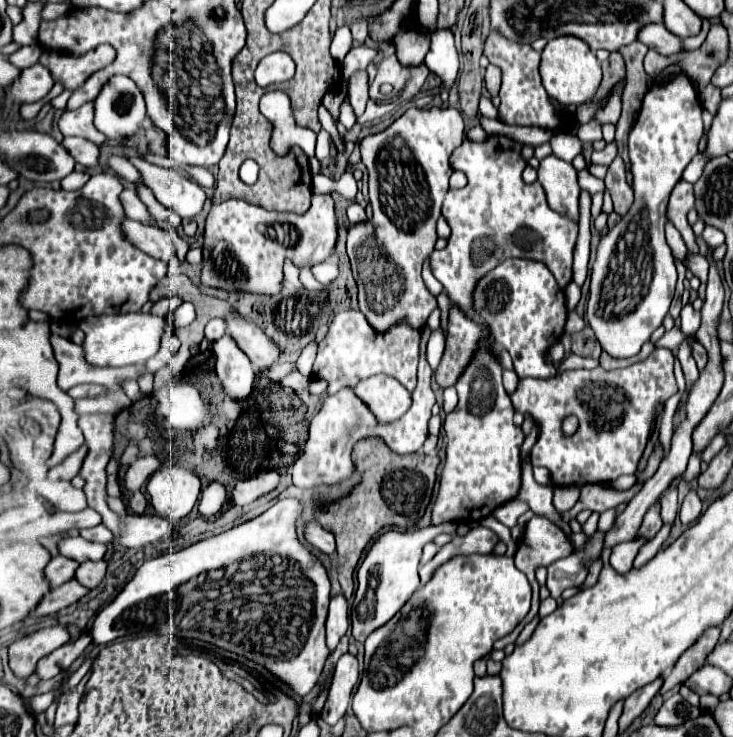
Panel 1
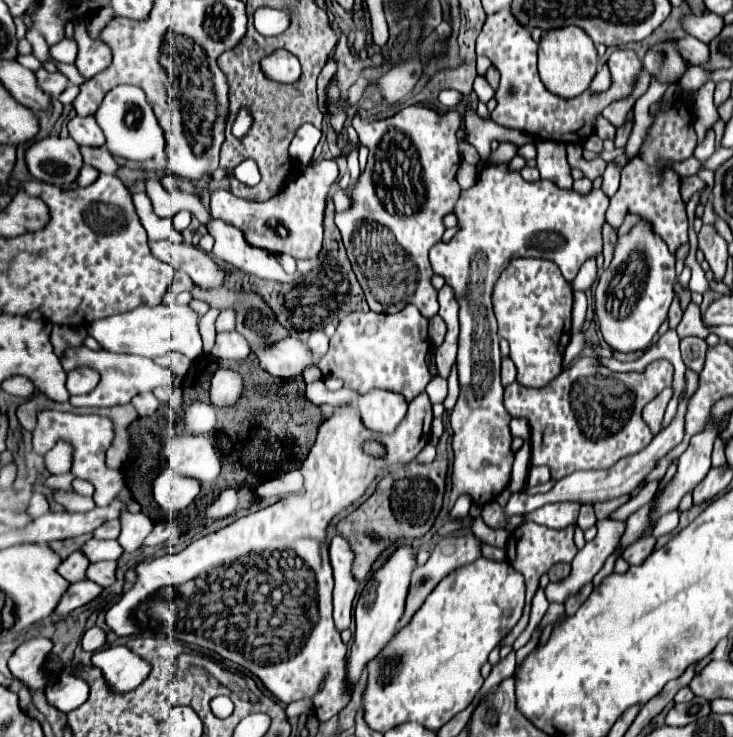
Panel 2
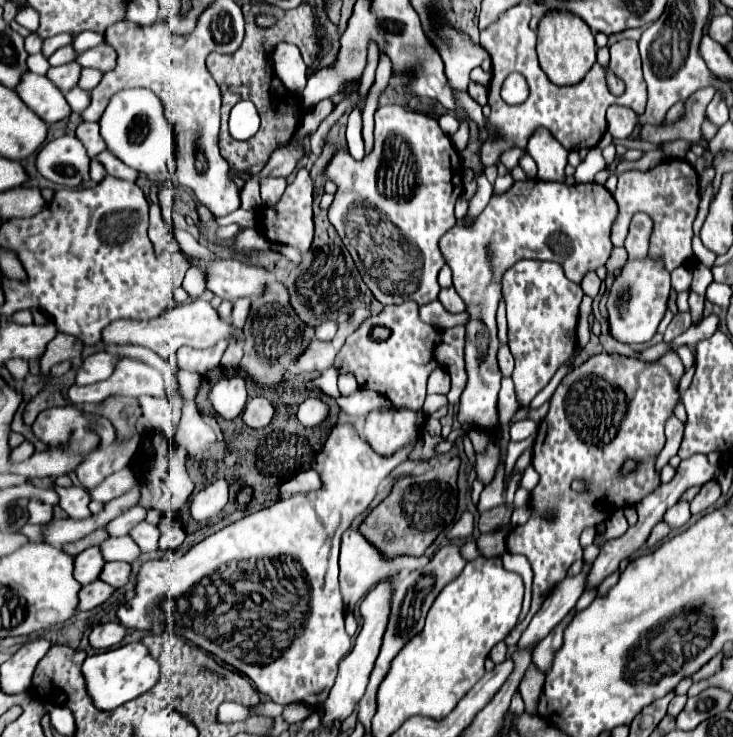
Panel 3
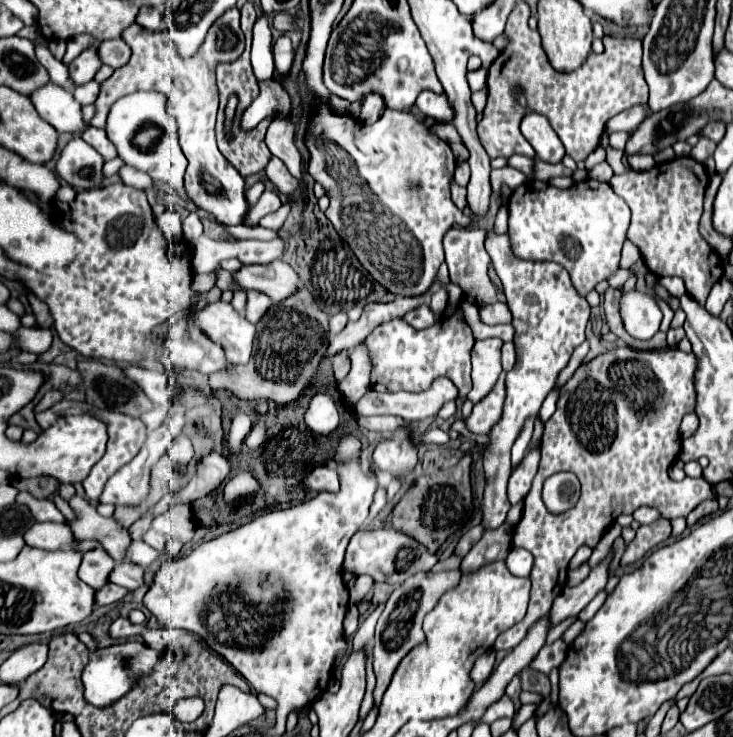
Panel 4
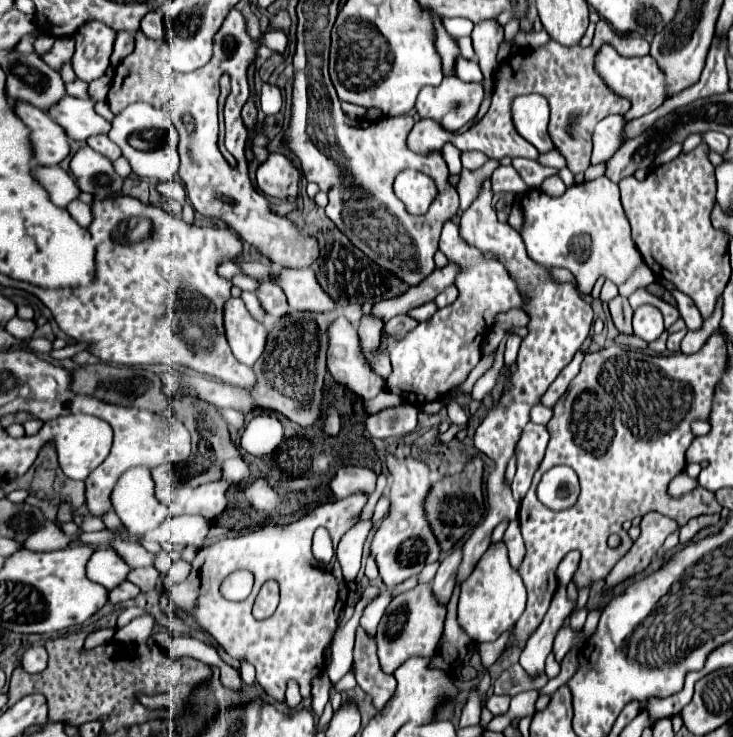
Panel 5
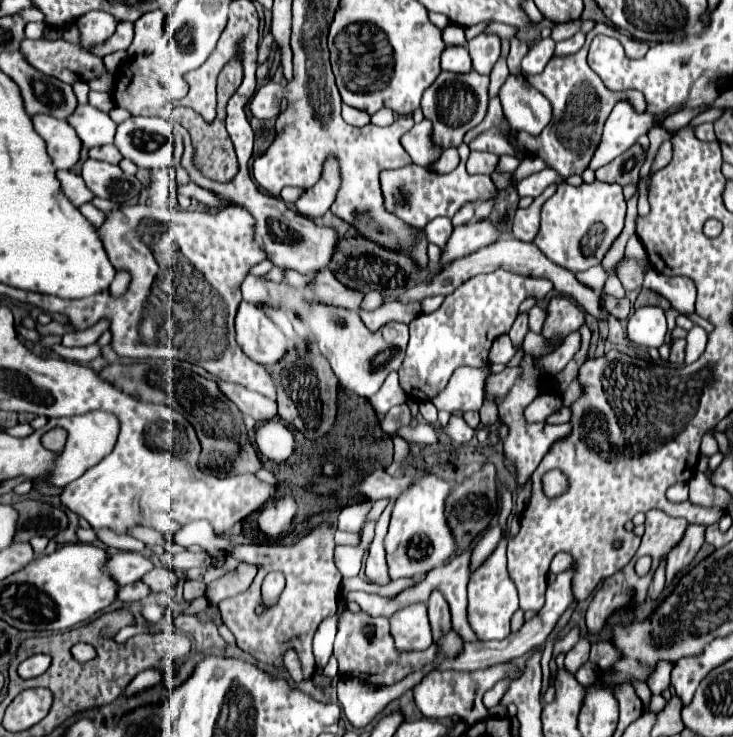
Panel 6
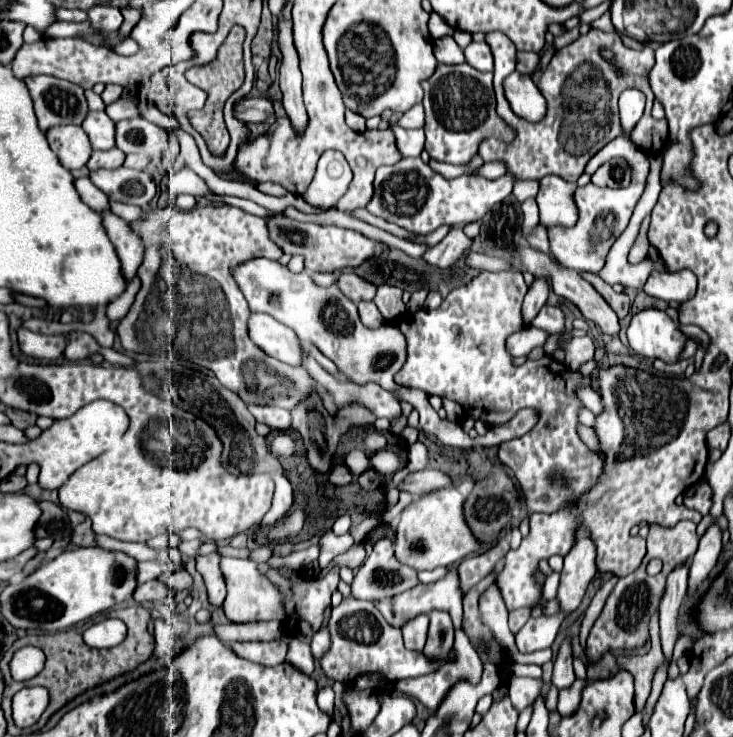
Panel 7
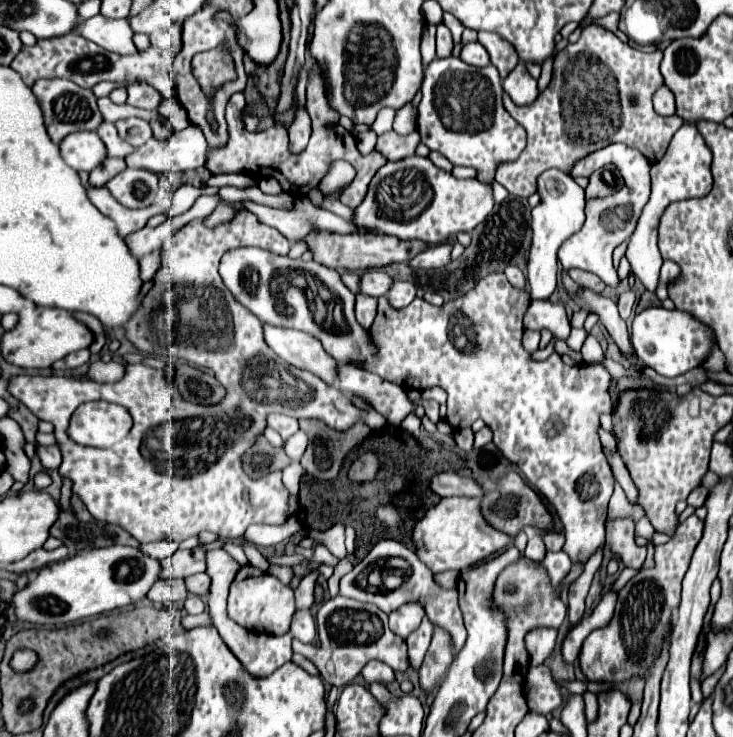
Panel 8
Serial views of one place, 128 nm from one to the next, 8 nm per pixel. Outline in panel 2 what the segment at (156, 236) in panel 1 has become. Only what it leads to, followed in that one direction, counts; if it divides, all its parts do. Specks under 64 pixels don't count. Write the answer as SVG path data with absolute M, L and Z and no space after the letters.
M160 240L150 242L150 250L162 262L174 266L176 270L184 270L202 290L216 290L224 286L226 270L212 262L212 258L204 250L192 244L174 244L168 240Z

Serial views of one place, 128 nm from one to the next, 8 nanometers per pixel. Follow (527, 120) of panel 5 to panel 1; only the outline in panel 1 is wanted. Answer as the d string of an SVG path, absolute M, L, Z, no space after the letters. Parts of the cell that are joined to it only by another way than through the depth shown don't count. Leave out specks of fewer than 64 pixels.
M554 154L546 156L538 168L538 182L546 190L546 198L552 210L578 220L580 186L576 180L576 170L570 162L564 162Z

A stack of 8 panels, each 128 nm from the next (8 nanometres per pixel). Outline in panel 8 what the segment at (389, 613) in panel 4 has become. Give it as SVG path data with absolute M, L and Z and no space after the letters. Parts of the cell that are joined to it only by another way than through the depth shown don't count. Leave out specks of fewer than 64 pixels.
M424 618L420 628L414 630L408 638L406 638L406 644L408 644L408 658L410 658L410 666L414 670L420 670L422 666L422 660L424 660L424 654L430 646L430 640L432 640L432 634L434 634L434 624Z

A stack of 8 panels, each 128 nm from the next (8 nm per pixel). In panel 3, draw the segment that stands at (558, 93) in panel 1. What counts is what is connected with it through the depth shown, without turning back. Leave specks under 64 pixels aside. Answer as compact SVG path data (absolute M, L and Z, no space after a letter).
M550 10L544 14L538 24L538 60L548 78L558 86L570 86L582 80L582 76L596 62L596 44L592 30L582 22L582 18L574 18L574 14L566 14L566 10Z

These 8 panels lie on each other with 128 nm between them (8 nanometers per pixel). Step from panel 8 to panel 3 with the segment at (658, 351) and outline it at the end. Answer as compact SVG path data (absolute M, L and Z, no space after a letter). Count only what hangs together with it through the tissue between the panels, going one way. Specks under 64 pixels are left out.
M650 258L634 262L628 260L626 266L622 268L622 274L614 280L610 288L608 320L612 336L624 344L648 342L656 334L656 328L664 318L668 294L670 294L670 274L664 270L660 262L654 262Z

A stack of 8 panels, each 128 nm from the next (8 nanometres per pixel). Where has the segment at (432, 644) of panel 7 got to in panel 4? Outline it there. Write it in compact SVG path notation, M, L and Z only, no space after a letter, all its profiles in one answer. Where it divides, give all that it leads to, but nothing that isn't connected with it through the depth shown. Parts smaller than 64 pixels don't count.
M472 526L466 534L462 534L462 538L458 540L458 544L456 544L456 548L454 548L454 554L456 556L460 556L460 558L464 558L468 552L470 552L470 548L480 540L480 536L482 536L482 526Z

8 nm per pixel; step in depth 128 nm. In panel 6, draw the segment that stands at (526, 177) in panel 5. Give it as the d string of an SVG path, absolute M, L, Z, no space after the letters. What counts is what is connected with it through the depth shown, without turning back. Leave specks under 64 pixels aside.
M504 154L504 156L500 156L500 160L498 160L496 172L500 172L500 174L504 174L504 172L514 172L514 170L518 168L518 164L520 164L520 160L516 160L514 156Z

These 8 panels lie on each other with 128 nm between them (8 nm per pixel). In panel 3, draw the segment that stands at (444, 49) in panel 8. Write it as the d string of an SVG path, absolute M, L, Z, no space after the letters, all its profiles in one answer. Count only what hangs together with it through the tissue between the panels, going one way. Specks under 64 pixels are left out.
M470 82L470 86L468 86L468 94L478 102L478 104L486 104L486 98L488 98L488 90L482 86L482 84L478 84L478 82Z

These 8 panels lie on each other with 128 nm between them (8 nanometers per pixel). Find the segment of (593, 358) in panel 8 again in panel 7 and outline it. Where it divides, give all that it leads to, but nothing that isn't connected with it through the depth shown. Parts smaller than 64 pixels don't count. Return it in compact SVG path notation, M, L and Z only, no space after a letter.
M582 336L582 338L572 338L566 346L566 366L570 366L570 370L578 370L578 366L590 358L594 358L594 340L592 336Z

